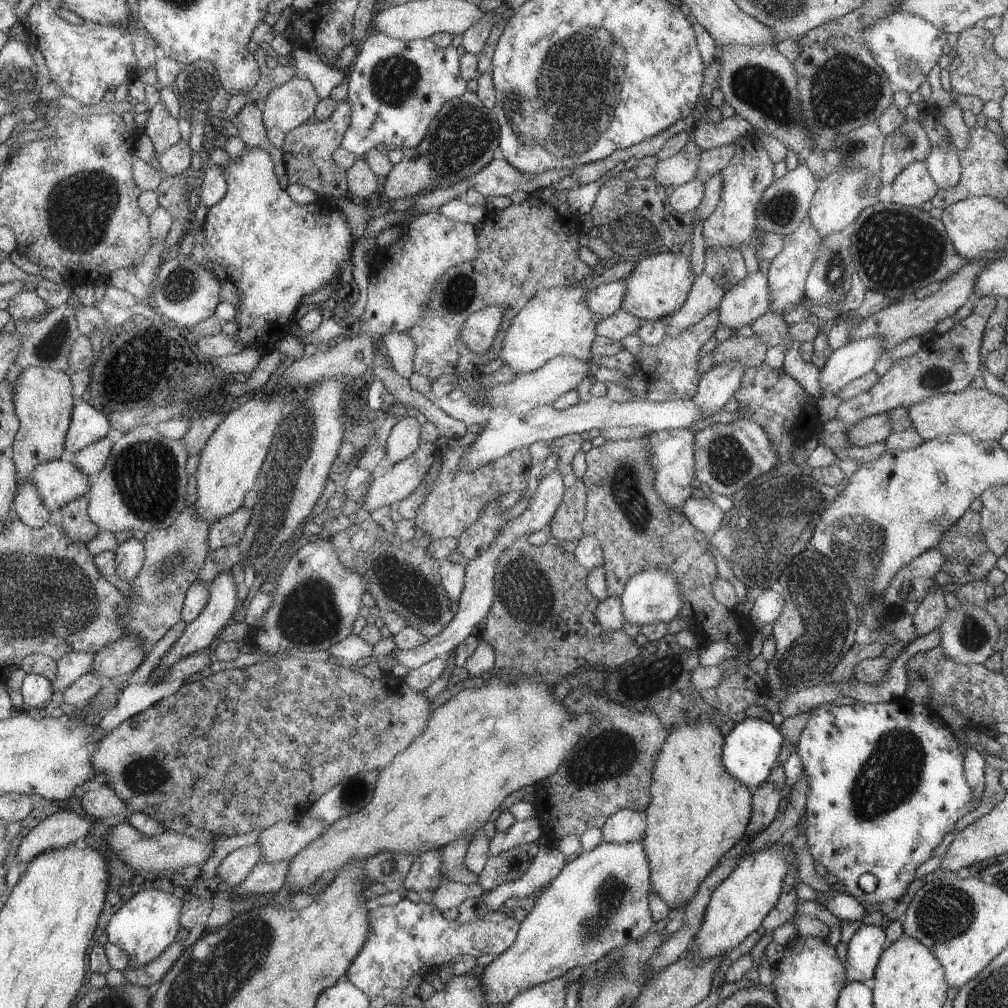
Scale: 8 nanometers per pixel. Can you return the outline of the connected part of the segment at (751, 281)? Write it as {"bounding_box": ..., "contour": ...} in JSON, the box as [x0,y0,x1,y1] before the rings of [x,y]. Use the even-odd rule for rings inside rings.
{"bounding_box":[717,270,773,333],"contour":[[[761,270],[747,272],[745,280],[725,292],[717,307],[723,325],[736,333],[742,326],[754,323],[770,311],[773,296],[769,277]]]}

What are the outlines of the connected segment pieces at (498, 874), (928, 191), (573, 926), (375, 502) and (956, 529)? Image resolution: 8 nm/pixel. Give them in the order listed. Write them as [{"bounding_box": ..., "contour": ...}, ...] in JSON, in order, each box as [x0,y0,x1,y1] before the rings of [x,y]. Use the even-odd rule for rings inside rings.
[{"bounding_box":[477,848,530,891],"contour":[[[520,848],[508,849],[501,854],[488,858],[477,884],[484,891],[495,890],[498,886],[514,882],[528,871],[530,859],[527,852]]]},{"bounding_box":[892,161,940,208],"contour":[[[917,161],[912,162],[896,176],[892,189],[892,203],[918,208],[925,202],[932,201],[940,191],[940,186],[933,180],[925,162]]]},{"bounding_box":[480,839,654,1006],"contour":[[[642,839],[623,844],[604,842],[566,864],[561,875],[540,892],[534,908],[520,924],[513,947],[496,957],[482,972],[480,984],[484,990],[485,1005],[506,1006],[520,992],[530,990],[530,986],[538,987],[546,980],[552,981],[552,978],[558,978],[568,970],[572,971],[572,968],[588,965],[588,962],[598,962],[614,951],[614,948],[622,948],[624,944],[630,944],[630,940],[640,940],[642,936],[649,935],[654,922],[648,910],[650,868]]]},{"bounding_box":[359,442,436,512],"contour":[[[422,442],[416,452],[396,463],[384,476],[369,480],[370,486],[359,508],[370,512],[381,506],[396,507],[416,491],[436,455],[434,443]]]},{"bounding_box":[936,510,998,585],"contour":[[[968,510],[954,526],[945,531],[936,548],[944,554],[942,572],[946,572],[952,578],[952,584],[964,585],[972,580],[985,578],[997,564],[998,558],[986,546],[982,526],[980,526],[980,514],[974,510]]]}]

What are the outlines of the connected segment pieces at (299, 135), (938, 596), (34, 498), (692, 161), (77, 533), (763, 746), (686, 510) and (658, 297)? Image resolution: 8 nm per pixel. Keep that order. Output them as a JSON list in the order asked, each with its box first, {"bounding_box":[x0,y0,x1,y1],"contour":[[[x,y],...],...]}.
[{"bounding_box":[281,98,352,201],"contour":[[[346,98],[336,104],[328,120],[319,123],[312,120],[286,134],[281,150],[285,153],[284,167],[289,183],[297,183],[310,188],[322,201],[349,196],[347,170],[338,167],[333,162],[333,155],[349,129],[351,118],[352,104]]]},{"bounding_box":[913,585,948,636],"contour":[[[935,585],[925,594],[913,617],[916,636],[926,636],[936,630],[948,616],[948,606],[944,601],[944,592]]]},{"bounding_box":[13,479,51,529],"contour":[[[27,479],[17,484],[17,494],[13,500],[13,508],[18,519],[31,528],[40,529],[48,524],[51,512],[44,506],[42,498],[38,496],[36,486]]]},{"bounding_box":[652,139,700,188],"contour":[[[691,139],[681,152],[658,162],[652,180],[656,180],[660,186],[671,185],[675,188],[694,180],[700,164],[700,150]]]},{"bounding_box":[60,496,99,544],"contour":[[[85,496],[72,500],[60,508],[60,526],[71,540],[84,544],[99,534],[99,527],[90,520],[87,514],[88,500]]]},{"bounding_box":[721,716,782,788],"contour":[[[746,716],[745,720],[736,723],[729,734],[726,734],[724,754],[721,756],[724,766],[729,773],[742,781],[746,788],[760,787],[760,784],[771,776],[772,766],[776,764],[776,756],[782,750],[782,734],[772,726],[771,722],[764,722],[761,719],[750,719]]]},{"bounding_box":[681,496,725,539],"contour":[[[688,496],[682,504],[681,512],[694,528],[709,539],[724,527],[725,513],[707,498]]]},{"bounding_box":[621,250,698,322],"contour":[[[666,250],[644,256],[637,261],[631,274],[624,280],[626,297],[621,310],[644,322],[666,320],[666,317],[674,316],[686,305],[696,278],[698,278],[698,268],[694,268],[694,256],[674,254]]]}]

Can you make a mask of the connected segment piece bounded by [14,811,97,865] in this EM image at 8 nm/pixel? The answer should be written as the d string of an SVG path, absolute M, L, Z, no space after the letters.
M65 811L56 812L41 821L33 823L30 832L22 839L14 864L22 862L28 865L44 852L58 850L68 844L83 843L97 822L90 816L82 818L74 812Z

